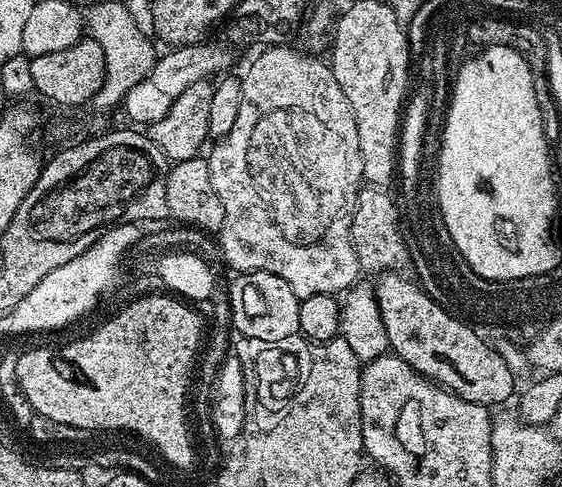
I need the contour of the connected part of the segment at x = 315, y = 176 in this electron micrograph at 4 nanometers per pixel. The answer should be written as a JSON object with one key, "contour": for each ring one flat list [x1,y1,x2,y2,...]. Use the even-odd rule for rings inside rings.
{"contour":[[263,48,261,50,263,53,251,63,250,70,241,74,242,98,236,121,232,123,232,129,228,131,228,135,221,138,215,144,218,146,208,153,212,187,216,187,216,195,220,195,220,203,224,206,224,223,222,228,217,230,216,240,222,249,222,261,230,264,235,274,268,271,272,275,280,275,280,279,284,279,284,283,292,287,292,291,299,299,308,295,324,295,325,293,338,295,350,289,360,277,356,251,352,247,350,238,352,215,356,207,358,191,364,185,360,135,356,131,356,119,352,115,352,107,344,91,340,91,340,83,336,83,336,75,329,64,325,60,317,61,306,53,297,53,294,49,278,48]]}

